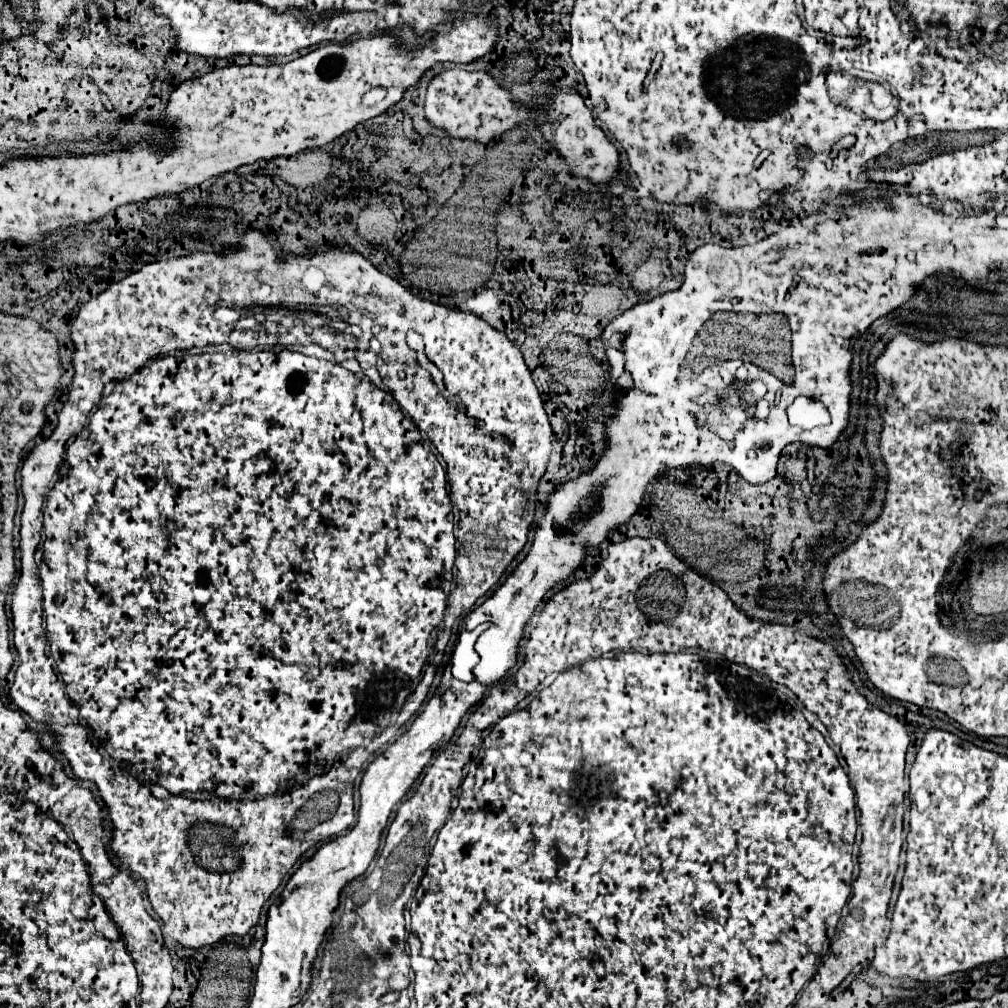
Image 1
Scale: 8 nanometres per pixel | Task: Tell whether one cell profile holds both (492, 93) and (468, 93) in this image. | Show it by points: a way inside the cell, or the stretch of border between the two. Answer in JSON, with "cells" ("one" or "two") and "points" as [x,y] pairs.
{"cells":"one","points":[[480,96]]}

